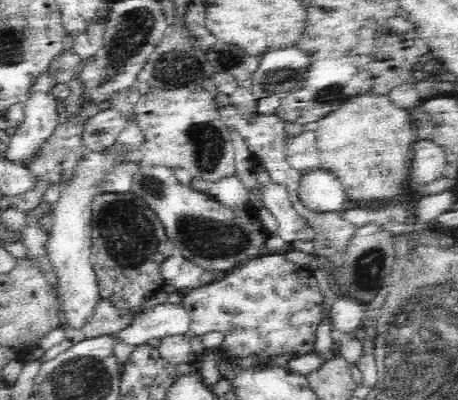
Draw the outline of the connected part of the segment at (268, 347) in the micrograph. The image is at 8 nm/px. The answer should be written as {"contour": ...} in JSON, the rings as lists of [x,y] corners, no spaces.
{"contour":[[[268,252],[252,257],[233,267],[225,276],[187,292],[181,304],[190,317],[190,330],[197,336],[216,331],[223,333],[224,340],[217,351],[237,358],[255,355],[258,363],[311,353],[315,344],[315,334],[321,324],[324,296],[313,271],[287,261],[284,255]]]}

